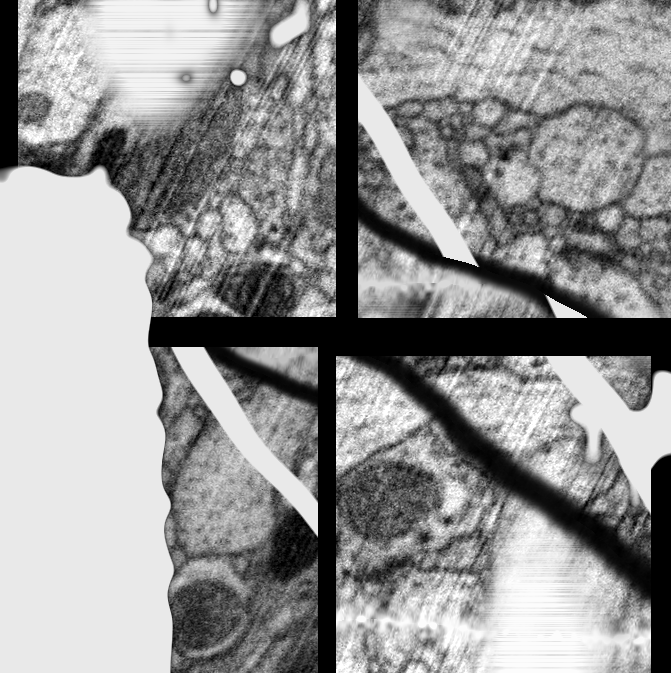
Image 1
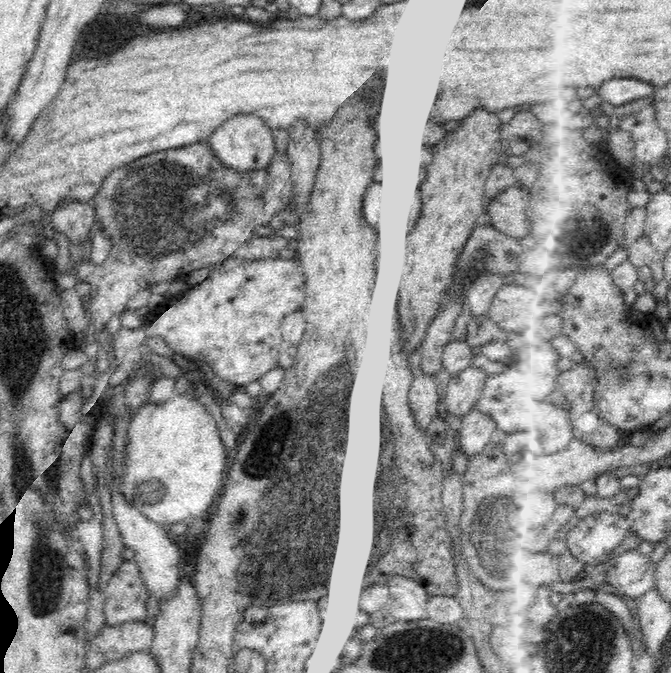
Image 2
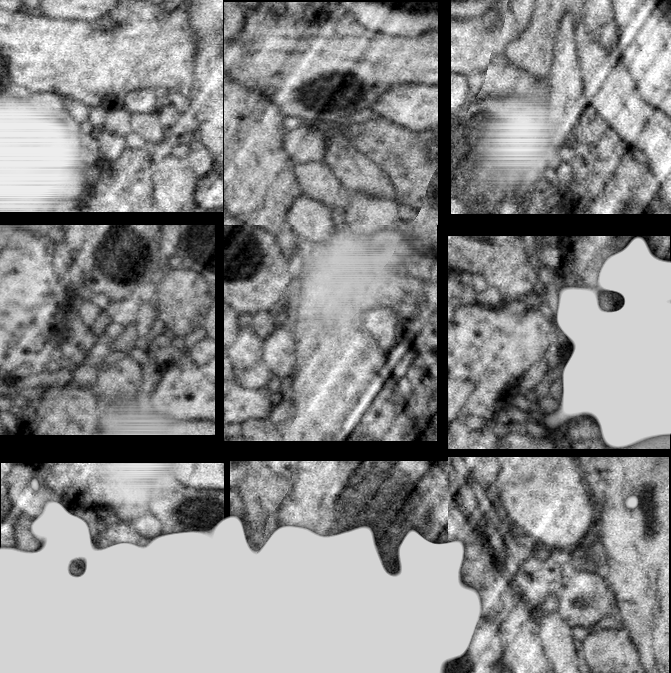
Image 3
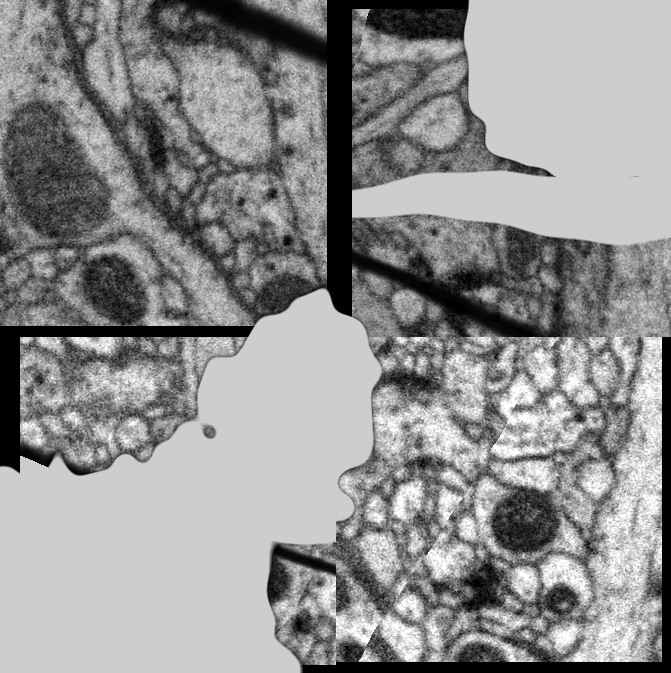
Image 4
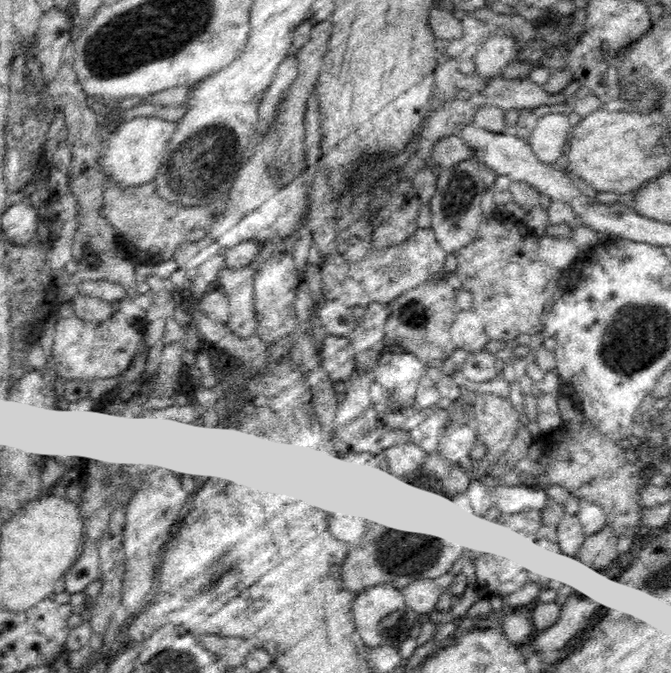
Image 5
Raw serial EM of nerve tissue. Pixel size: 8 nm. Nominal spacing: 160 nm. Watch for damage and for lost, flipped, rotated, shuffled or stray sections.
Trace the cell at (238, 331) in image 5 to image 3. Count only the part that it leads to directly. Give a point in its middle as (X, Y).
(369, 220)

